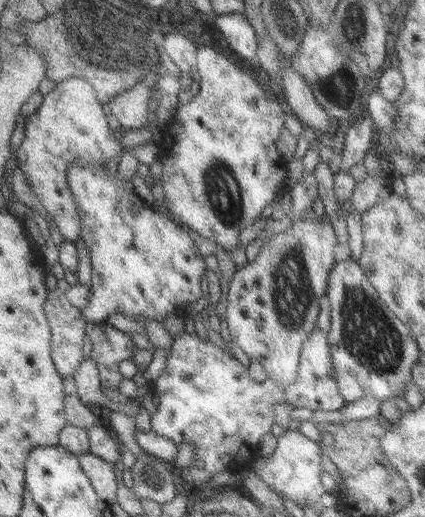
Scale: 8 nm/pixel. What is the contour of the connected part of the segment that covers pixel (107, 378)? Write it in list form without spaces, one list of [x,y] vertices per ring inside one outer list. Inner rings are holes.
[[[88,323],[86,337],[92,344],[89,358],[96,364],[101,389],[117,389],[123,377],[118,372],[118,363],[131,359],[137,349],[128,334],[122,333],[108,323]]]

